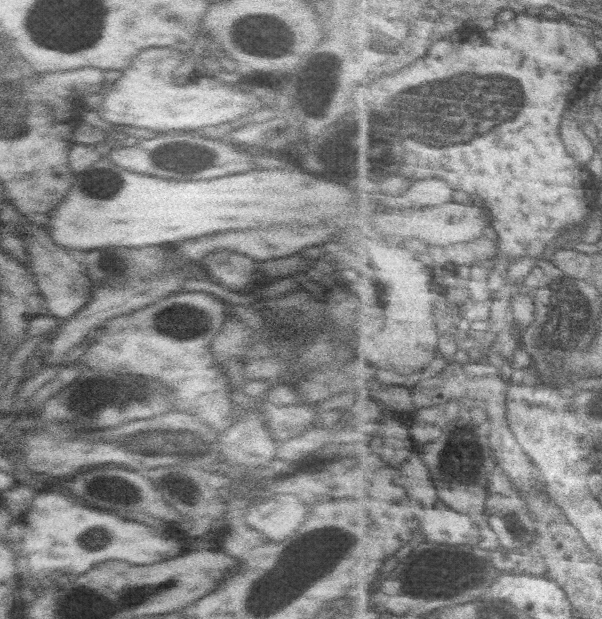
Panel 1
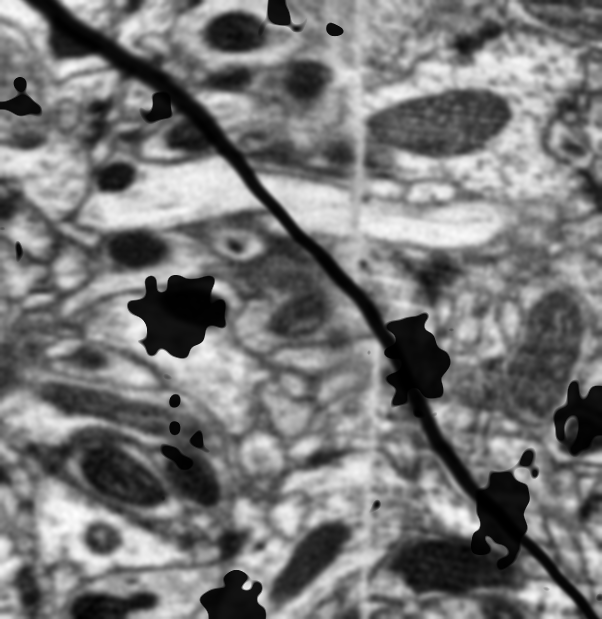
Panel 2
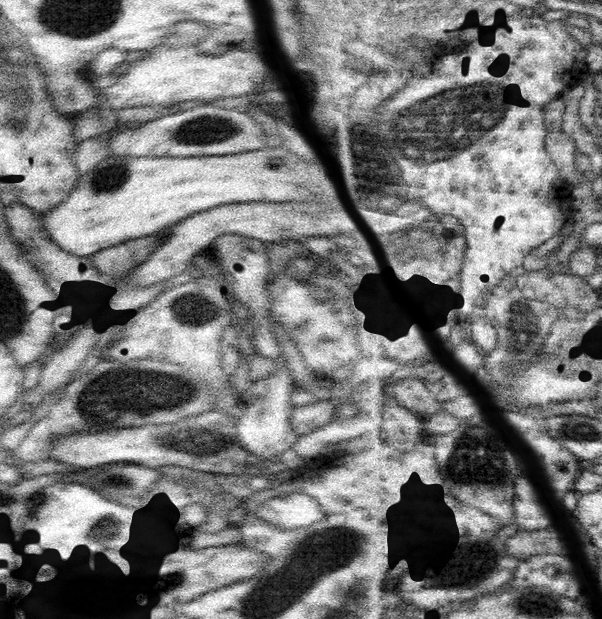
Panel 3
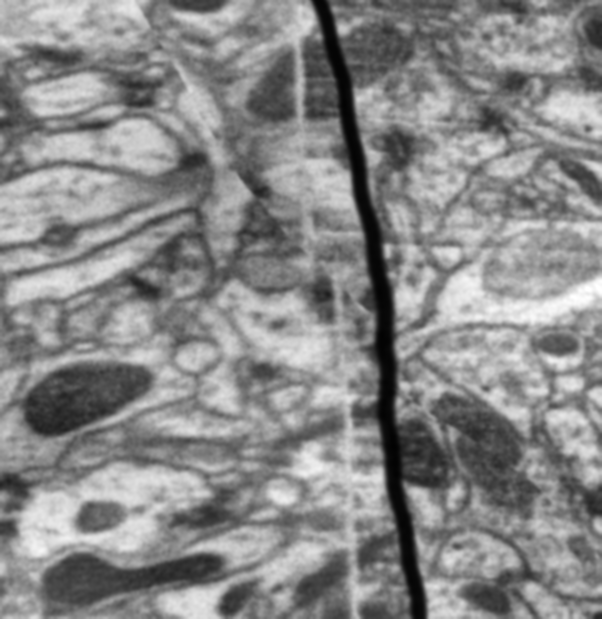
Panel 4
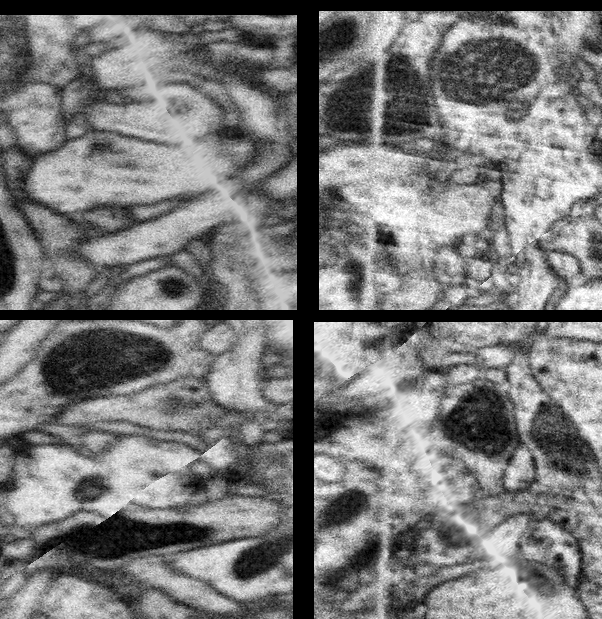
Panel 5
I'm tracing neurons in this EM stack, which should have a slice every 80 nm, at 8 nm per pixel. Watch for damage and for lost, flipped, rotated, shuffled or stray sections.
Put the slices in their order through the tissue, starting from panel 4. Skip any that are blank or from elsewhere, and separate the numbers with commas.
4, 5, 3, 1, 2

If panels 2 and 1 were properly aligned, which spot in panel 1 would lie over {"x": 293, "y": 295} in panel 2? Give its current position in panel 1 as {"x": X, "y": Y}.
{"x": 277, "y": 310}

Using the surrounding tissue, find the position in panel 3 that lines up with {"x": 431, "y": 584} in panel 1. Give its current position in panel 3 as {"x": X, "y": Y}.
{"x": 453, "y": 576}

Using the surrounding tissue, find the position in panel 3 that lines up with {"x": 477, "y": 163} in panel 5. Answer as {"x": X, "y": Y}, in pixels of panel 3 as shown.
{"x": 444, "y": 219}

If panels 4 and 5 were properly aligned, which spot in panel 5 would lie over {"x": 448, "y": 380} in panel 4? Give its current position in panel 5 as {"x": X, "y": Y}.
{"x": 546, "y": 390}

